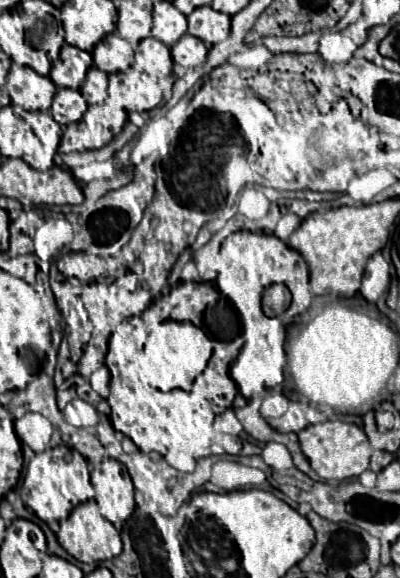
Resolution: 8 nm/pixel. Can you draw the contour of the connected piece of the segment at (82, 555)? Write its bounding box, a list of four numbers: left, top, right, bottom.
[57,502,121,562]

